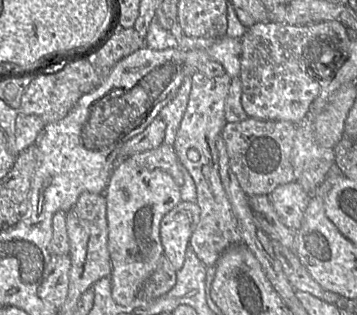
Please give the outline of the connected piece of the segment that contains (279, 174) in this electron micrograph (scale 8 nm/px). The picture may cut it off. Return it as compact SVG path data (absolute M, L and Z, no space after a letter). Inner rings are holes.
M248 117L240 122L226 123L221 137L226 144L230 167L247 196L269 195L277 186L295 181L292 165L295 132L295 124L289 121Z

